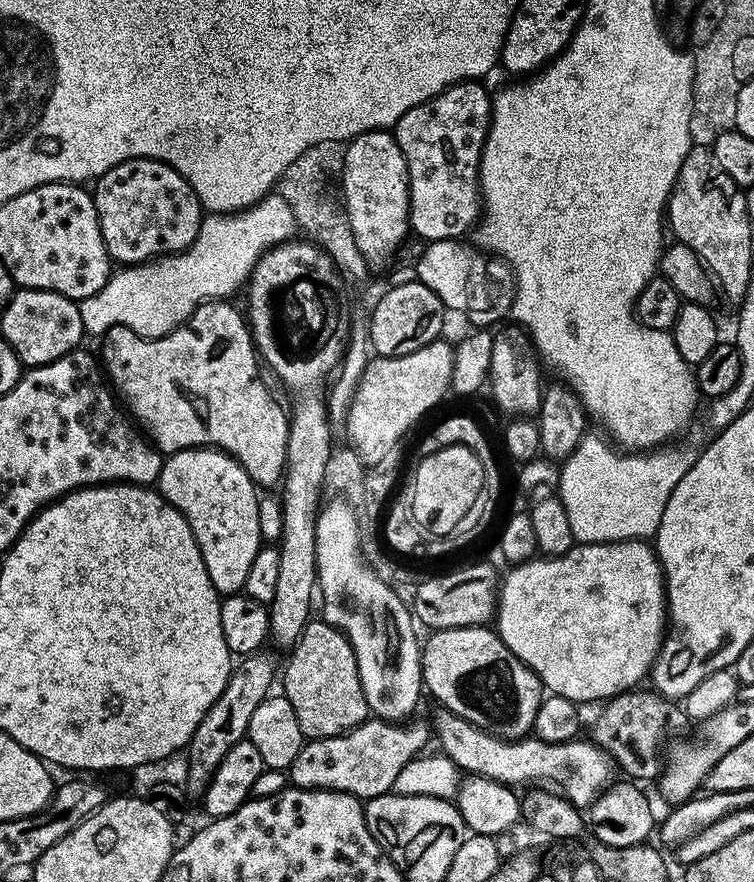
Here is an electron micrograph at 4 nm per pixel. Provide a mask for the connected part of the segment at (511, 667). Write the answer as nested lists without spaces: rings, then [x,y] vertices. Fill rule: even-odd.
[[[477,626],[474,628],[442,628],[431,633],[432,637],[423,645],[422,659],[423,659],[423,687],[429,692],[432,691],[438,699],[441,700],[440,704],[445,709],[448,709],[454,716],[461,716],[474,725],[476,728],[484,729],[485,732],[501,737],[509,742],[513,740],[519,740],[527,737],[532,732],[532,723],[534,718],[538,714],[538,706],[540,701],[544,699],[546,695],[546,689],[541,684],[540,679],[537,678],[535,672],[532,669],[527,668],[518,657],[510,651],[507,646],[500,640],[499,635],[495,631],[489,630],[484,626]]]

